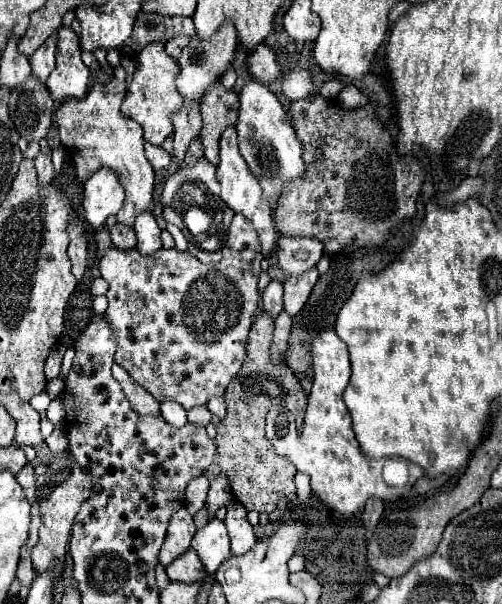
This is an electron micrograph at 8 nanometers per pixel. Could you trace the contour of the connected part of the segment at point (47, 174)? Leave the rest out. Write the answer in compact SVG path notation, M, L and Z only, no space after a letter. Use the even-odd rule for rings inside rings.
M38 153L36 161L36 171L38 171L38 183L42 183L42 187L48 187L50 181L54 179L54 169L52 169L52 161L48 153Z

